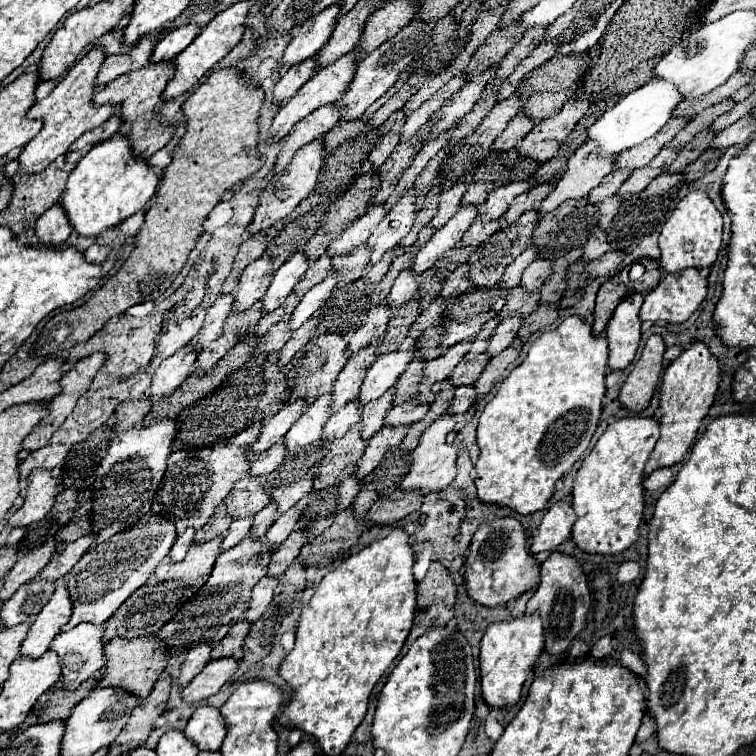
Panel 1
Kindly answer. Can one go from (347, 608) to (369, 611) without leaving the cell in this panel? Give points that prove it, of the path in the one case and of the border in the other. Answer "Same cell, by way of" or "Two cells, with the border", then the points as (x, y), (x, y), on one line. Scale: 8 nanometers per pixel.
Same cell, by way of (348, 627)

